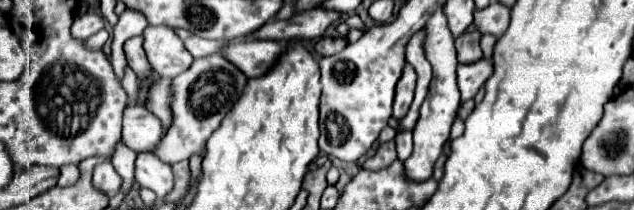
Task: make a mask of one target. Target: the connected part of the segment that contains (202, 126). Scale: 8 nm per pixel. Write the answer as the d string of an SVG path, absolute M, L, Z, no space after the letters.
M221 54L197 58L185 72L181 72L181 76L173 80L173 124L165 140L161 140L161 144L157 144L157 148L153 148L151 154L155 154L159 160L165 160L167 164L185 160L191 154L202 156L203 144L209 140L213 130L219 128L229 108L233 108L245 84L247 78L243 76L243 72L233 68L233 64L229 64Z

